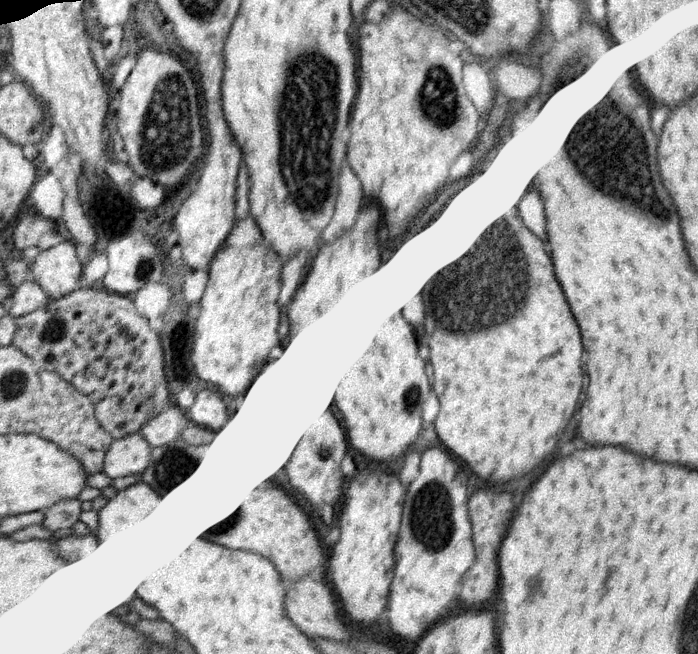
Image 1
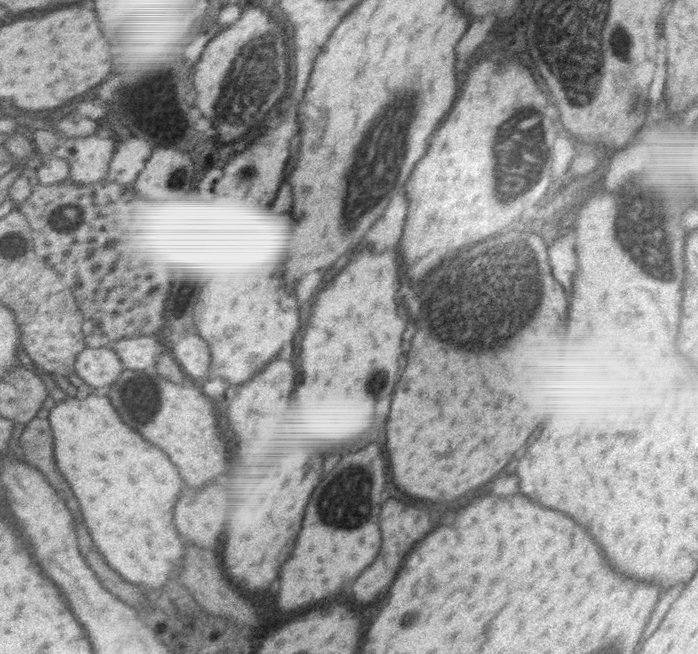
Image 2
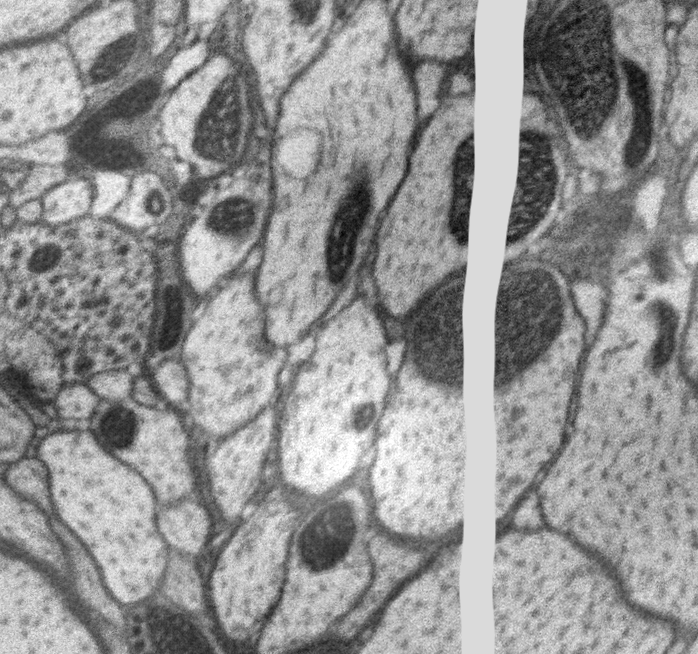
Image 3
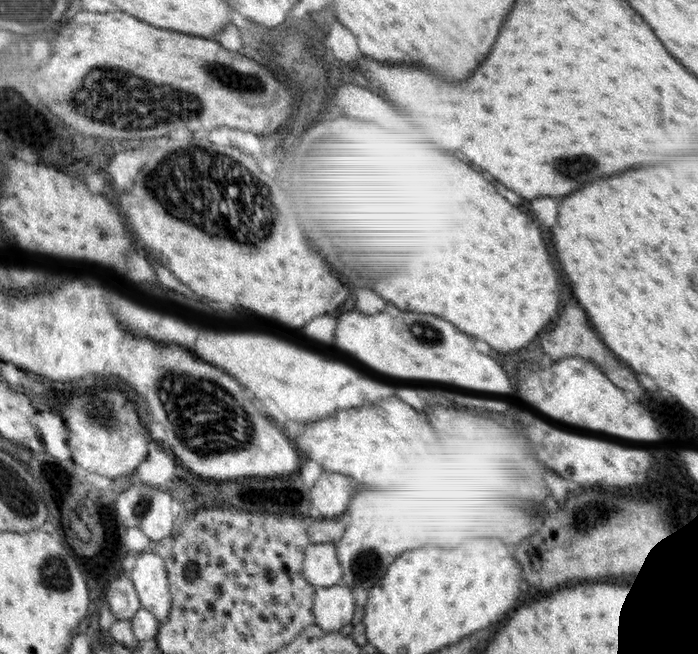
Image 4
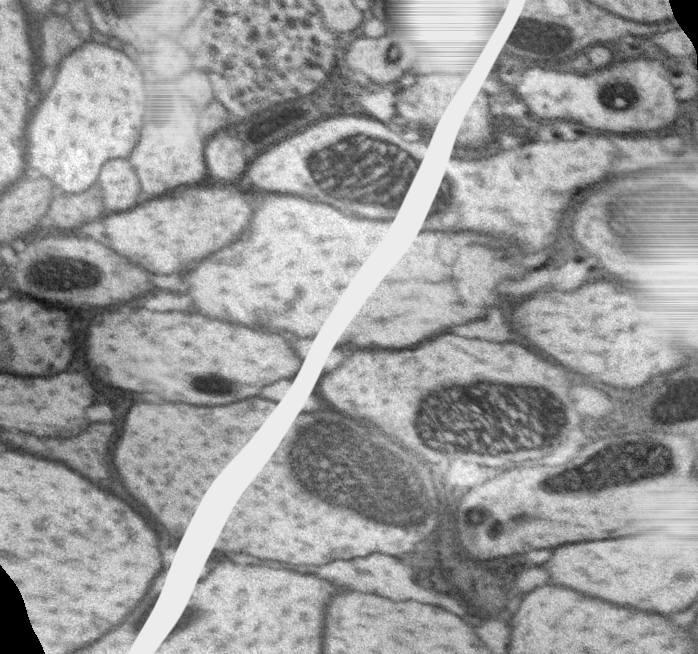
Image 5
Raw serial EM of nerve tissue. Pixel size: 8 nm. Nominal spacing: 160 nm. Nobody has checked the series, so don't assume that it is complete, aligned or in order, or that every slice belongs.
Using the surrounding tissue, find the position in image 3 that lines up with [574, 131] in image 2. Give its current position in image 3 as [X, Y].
[585, 144]

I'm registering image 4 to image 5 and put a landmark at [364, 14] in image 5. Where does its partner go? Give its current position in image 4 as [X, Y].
[133, 564]

